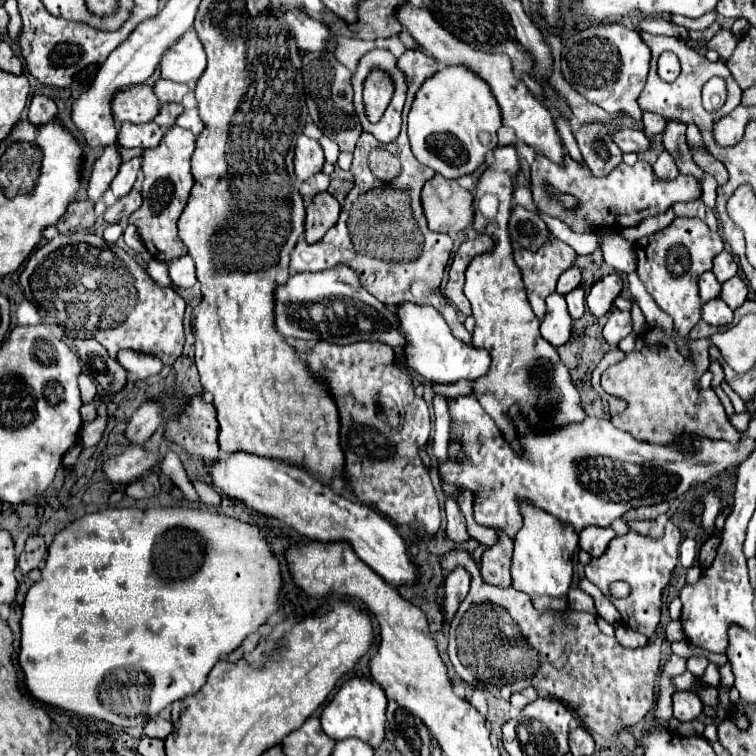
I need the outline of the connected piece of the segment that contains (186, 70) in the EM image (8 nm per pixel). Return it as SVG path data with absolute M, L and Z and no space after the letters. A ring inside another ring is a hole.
M188 29L160 61L160 77L176 83L196 81L206 67L206 53L194 29Z

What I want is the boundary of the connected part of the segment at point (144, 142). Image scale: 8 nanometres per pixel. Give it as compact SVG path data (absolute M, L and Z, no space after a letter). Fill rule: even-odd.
M122 123L120 133L118 133L118 143L122 147L148 149L148 147L156 147L160 143L162 135L164 133L156 123L142 123L142 125Z

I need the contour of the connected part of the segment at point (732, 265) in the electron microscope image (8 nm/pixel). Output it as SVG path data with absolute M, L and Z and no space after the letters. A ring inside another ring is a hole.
M722 251L720 255L714 257L714 267L712 267L712 273L718 277L720 283L728 281L730 277L734 277L738 271L738 265L734 261L734 257L728 253L728 251Z

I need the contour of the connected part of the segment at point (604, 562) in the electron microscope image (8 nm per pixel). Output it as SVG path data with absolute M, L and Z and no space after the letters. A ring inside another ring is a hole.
M668 523L664 529L664 537L650 539L642 537L638 533L626 533L622 537L614 537L600 557L592 557L590 563L584 567L586 579L590 579L594 585L602 589L606 597L614 603L614 607L622 615L622 623L630 627L632 631L638 631L646 637L652 637L656 633L656 627L660 623L660 609L662 609L662 591L670 581L670 573L678 565L678 549L680 549L682 535L674 523ZM614 581L626 581L630 585L630 595L626 599L614 599L608 591L610 583Z

